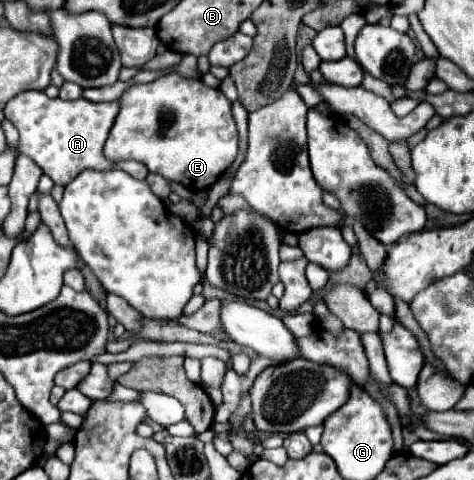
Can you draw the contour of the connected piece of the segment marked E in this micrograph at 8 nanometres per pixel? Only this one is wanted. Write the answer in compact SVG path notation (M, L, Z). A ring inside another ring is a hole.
M169 73L151 83L131 85L119 103L121 111L105 141L109 161L141 161L151 173L167 181L177 181L191 191L205 191L237 157L237 127L231 103L219 89L203 85L201 79Z

